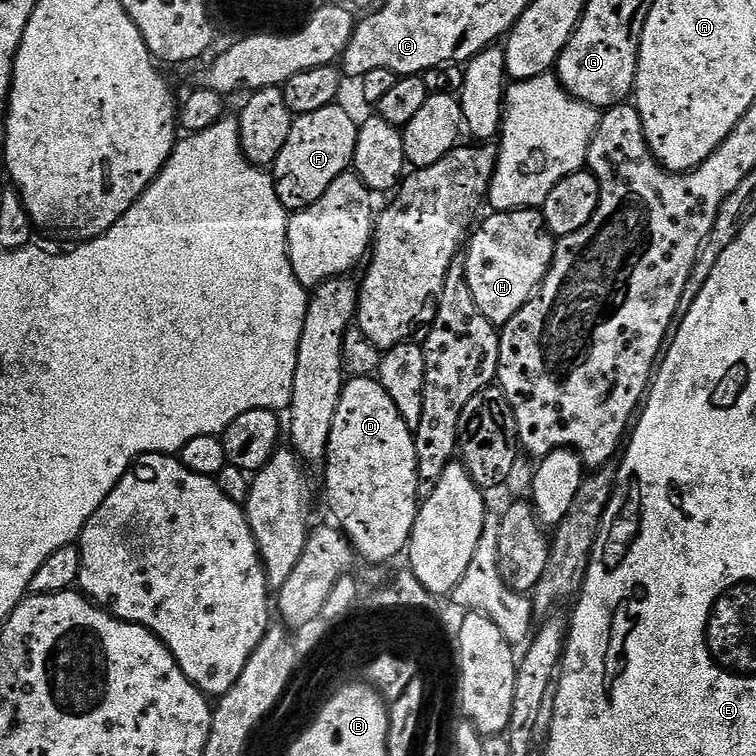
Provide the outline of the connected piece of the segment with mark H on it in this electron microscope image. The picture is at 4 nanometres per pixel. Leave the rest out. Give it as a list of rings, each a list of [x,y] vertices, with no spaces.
[[[508,236],[508,240],[496,240],[484,256],[484,268],[480,268],[480,248],[466,252],[467,278],[473,301],[481,315],[495,326],[503,326],[525,303],[541,289],[552,264],[554,240],[540,240],[540,236]]]

